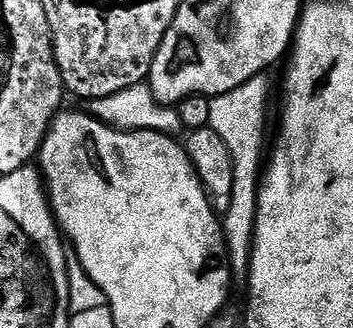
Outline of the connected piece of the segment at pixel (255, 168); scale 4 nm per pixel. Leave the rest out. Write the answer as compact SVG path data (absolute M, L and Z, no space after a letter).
M264 75L255 77L242 83L242 87L234 87L234 91L226 91L210 100L208 128L222 135L222 140L226 143L226 147L230 147L230 155L234 159L234 191L230 199L230 207L222 214L222 224L224 241L228 245L228 264L232 266L232 272L236 275L247 274L248 264L252 261L258 191L262 180L262 158L266 153L264 124L268 121L268 96L272 93L268 79Z

